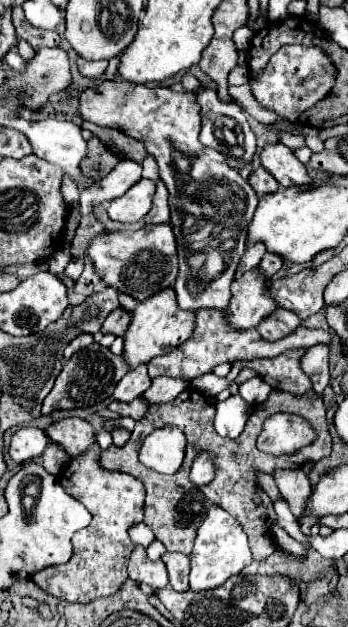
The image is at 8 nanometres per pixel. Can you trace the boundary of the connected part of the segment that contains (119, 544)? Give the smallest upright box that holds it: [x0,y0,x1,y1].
[33,441,145,603]

